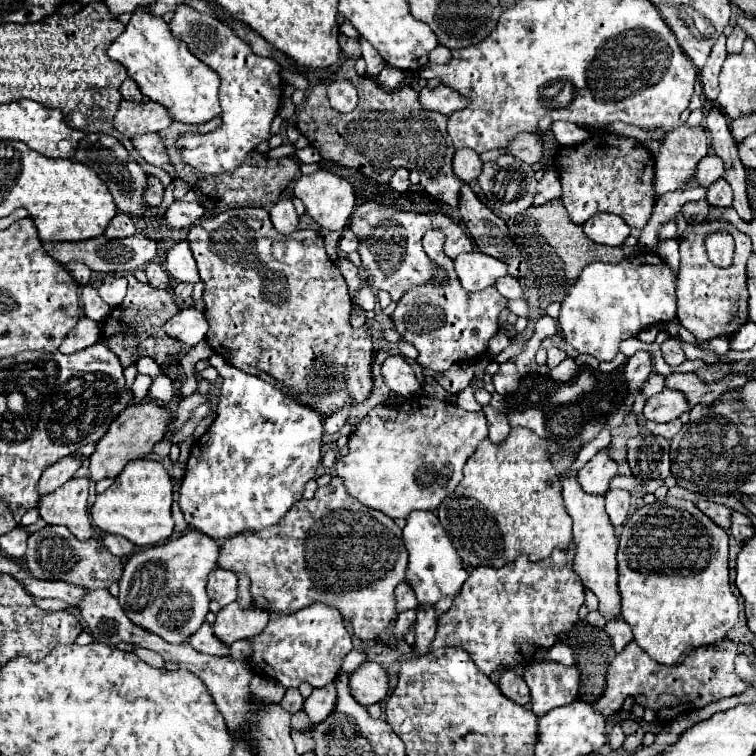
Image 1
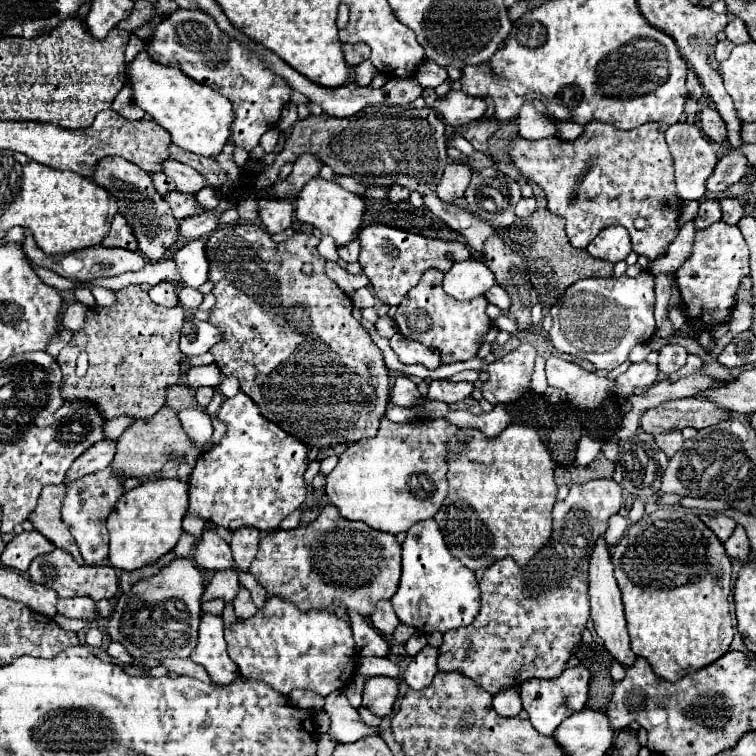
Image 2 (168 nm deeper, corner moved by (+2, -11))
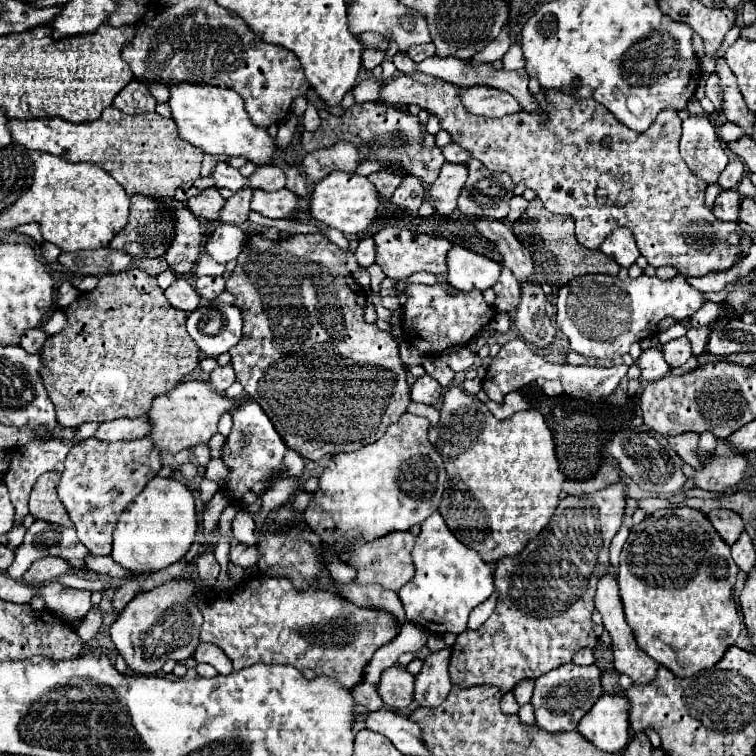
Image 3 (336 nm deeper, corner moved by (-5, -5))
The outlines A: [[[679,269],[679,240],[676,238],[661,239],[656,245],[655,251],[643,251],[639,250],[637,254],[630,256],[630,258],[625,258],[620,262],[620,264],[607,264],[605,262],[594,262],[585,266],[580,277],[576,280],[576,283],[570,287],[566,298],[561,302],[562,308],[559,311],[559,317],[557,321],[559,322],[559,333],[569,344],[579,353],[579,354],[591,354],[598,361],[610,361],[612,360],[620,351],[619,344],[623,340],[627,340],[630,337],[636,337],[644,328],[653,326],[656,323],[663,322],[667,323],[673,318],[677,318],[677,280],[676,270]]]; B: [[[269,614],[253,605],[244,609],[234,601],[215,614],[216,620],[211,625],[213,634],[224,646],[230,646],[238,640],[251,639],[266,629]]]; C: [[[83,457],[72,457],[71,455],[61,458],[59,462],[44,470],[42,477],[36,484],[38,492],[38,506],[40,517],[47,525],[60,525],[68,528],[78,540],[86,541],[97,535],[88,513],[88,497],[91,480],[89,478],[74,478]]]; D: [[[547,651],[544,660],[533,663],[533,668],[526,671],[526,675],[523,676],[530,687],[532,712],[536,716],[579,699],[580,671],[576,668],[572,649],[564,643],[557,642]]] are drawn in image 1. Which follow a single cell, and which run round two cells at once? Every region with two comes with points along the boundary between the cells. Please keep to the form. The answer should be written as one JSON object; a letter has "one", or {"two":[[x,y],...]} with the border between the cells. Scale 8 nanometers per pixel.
{"A":{"two":[[654,252],[665,261],[675,270]]},"B":"one","C":{"two":[[72,477],[60,487],[55,488],[39,499]]},"D":{"two":[[543,661],[558,661],[566,666],[575,665]]}}

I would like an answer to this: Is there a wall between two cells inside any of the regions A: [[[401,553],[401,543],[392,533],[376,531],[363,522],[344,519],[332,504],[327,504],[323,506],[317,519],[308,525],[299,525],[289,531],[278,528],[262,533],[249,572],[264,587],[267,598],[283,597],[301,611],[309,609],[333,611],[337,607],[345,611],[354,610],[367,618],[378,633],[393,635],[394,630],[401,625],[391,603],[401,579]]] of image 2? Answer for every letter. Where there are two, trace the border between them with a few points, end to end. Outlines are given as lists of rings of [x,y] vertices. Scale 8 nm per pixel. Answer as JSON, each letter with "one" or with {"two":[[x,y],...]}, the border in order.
{"A":{"two":[[390,600],[382,599],[369,612],[367,617]]}}

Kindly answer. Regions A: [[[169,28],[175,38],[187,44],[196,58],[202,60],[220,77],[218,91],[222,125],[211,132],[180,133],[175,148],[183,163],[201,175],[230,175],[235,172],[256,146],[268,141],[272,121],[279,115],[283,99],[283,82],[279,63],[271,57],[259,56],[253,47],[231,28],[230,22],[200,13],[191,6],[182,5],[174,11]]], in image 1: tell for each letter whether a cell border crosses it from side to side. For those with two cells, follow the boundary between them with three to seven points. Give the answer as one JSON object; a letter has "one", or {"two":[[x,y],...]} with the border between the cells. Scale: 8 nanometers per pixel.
{"A":"one"}

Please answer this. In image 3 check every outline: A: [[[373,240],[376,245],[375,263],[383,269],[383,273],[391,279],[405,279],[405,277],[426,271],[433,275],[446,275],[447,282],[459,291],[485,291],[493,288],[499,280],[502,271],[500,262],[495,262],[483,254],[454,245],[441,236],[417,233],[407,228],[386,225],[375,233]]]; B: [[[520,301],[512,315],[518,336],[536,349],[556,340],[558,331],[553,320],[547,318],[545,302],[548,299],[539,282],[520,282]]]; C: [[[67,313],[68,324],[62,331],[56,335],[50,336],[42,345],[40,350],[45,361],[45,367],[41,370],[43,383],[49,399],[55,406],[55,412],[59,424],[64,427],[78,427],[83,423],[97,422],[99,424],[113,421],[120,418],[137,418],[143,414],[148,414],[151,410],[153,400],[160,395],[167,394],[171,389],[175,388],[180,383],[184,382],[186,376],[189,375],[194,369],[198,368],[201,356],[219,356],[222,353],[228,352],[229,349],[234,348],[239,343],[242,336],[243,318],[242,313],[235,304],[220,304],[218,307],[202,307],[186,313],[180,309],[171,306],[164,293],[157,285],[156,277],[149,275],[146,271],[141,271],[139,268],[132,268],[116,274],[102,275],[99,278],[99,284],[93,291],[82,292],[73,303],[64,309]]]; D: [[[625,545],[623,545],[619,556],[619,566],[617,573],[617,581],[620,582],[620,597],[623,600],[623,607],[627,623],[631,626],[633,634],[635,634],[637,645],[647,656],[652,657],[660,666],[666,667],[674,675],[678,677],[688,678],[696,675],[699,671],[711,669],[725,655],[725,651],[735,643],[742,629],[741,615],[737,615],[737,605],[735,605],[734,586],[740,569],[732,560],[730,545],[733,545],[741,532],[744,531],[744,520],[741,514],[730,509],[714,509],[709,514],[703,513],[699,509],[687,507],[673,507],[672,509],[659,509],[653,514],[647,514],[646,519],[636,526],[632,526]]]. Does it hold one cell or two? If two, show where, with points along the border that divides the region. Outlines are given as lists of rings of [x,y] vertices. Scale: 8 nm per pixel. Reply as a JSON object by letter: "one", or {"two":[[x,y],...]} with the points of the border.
{"A":{"two":[[454,245],[446,253],[447,268],[445,274]]},"B":"one","C":{"two":[[188,313],[185,320],[186,333],[196,344],[201,355]]},"D":{"two":[[707,514],[706,516],[716,532],[729,546]]}}

